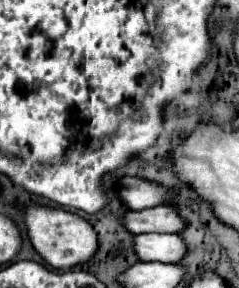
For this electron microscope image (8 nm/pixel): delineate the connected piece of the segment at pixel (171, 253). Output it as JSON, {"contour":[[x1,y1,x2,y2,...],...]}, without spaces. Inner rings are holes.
{"contour":[[138,234,134,250,142,262,180,262,186,256,186,244,178,234]]}

